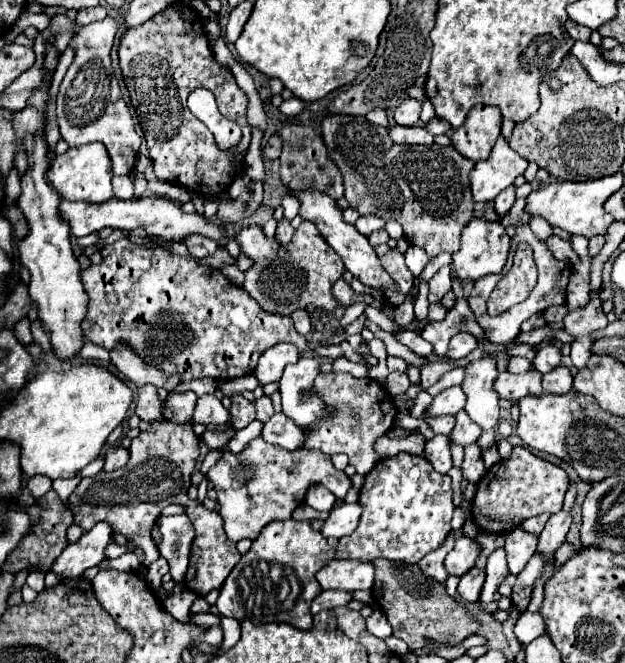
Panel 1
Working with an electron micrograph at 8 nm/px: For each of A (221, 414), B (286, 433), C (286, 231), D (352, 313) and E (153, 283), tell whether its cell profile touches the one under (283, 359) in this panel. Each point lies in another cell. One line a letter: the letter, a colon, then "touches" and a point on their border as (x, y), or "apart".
A: apart
B: apart
C: apart
D: apart
E: touches (275, 345)

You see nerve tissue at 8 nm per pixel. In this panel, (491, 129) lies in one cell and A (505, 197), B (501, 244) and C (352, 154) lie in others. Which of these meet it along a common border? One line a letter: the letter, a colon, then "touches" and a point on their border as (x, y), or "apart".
A: apart
B: apart
C: touches (462, 154)

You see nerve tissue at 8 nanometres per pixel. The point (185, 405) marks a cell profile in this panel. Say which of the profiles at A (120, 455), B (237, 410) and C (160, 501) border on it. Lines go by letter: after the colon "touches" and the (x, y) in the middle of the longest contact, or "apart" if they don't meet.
A: apart
B: apart
C: touches (176, 423)

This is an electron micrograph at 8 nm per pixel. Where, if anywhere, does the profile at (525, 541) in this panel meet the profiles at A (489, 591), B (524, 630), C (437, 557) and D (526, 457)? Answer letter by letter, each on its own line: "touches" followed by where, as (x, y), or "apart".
A: touches (506, 560)
B: apart
C: apart
D: touches (513, 529)

